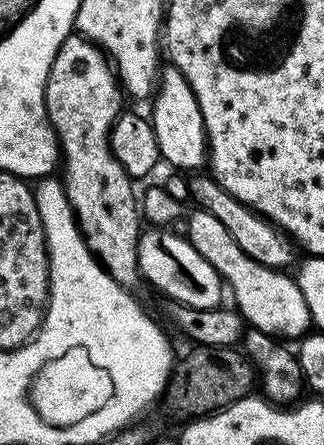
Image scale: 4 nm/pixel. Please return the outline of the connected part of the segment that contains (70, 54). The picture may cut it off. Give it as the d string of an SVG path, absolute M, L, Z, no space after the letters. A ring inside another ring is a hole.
M69 35L60 44L58 55L54 55L54 63L48 72L48 82L44 88L44 102L48 112L48 121L56 131L56 140L60 143L62 154L62 184L64 194L76 216L76 224L84 235L88 250L103 267L118 282L123 289L136 291L142 276L139 267L139 241L142 234L142 212L138 204L138 193L132 190L133 178L114 159L112 148L108 146L108 136L112 125L122 112L120 106L122 85L114 72L114 66L103 49L93 45L91 41L79 35Z

